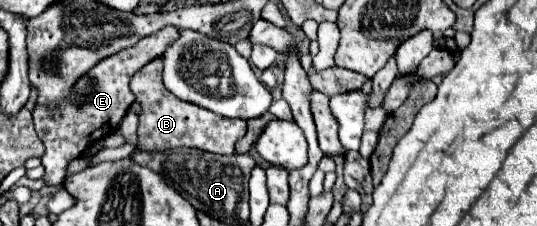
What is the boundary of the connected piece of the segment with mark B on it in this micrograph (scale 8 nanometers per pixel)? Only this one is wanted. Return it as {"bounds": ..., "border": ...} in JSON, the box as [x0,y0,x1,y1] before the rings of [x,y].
{"bounds":[130,58,246,154],"border":[[[156,58],[138,70],[130,82],[136,100],[142,106],[138,124],[138,148],[146,152],[160,152],[178,146],[198,148],[212,154],[234,154],[234,144],[246,134],[246,120],[222,118],[196,104],[182,102],[172,96],[162,84],[162,60]]]}

